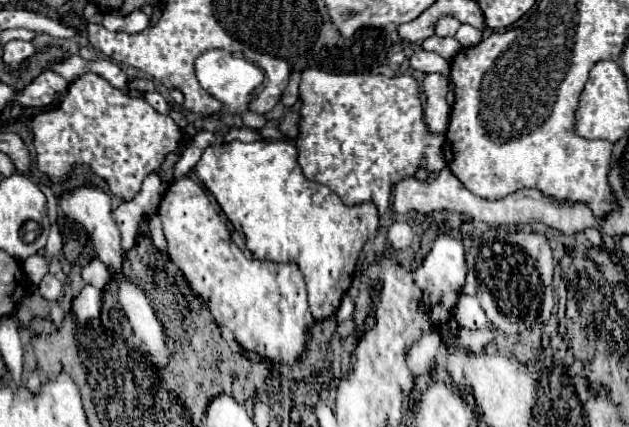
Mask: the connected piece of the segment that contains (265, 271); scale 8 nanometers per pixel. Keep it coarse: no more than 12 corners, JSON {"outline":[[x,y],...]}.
{"outline":[[189,175],[161,199],[173,263],[241,347],[295,363],[295,263],[253,261]]}

